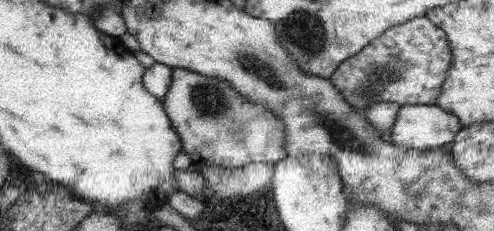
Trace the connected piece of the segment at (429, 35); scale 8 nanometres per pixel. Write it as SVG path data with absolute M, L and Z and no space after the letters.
M418 16L410 21L394 24L386 28L376 39L370 41L358 53L342 60L328 79L336 87L344 101L352 107L356 115L365 119L364 111L374 102L392 102L401 105L424 104L434 105L445 71L448 69L451 57L445 33L430 23L426 16Z

